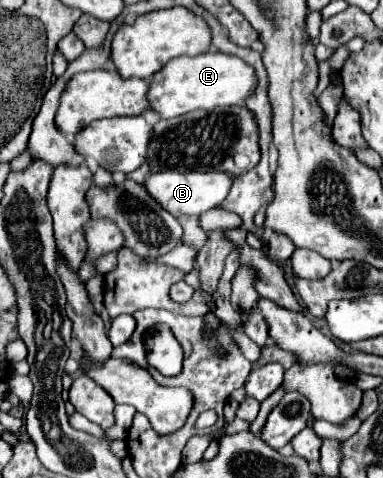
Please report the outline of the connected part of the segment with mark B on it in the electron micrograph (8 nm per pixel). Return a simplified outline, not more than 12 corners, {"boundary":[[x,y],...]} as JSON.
{"boundary":[[155,172],[148,194],[172,216],[224,200],[224,172]]}

